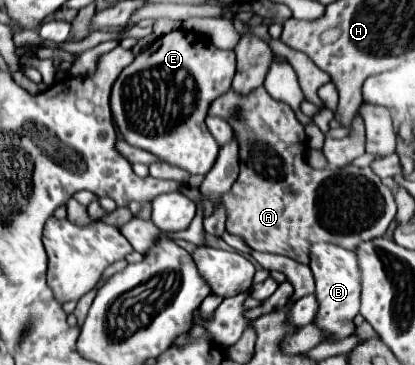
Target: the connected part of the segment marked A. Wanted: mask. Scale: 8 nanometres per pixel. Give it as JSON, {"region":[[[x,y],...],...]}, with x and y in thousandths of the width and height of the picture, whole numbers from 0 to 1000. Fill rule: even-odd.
{"region":[[[636,238],[612,244],[602,260],[578,266],[559,244],[525,266],[501,315],[525,315],[549,326],[559,342],[573,392],[578,392],[578,479],[559,518],[535,540],[540,567],[549,578],[545,627],[573,649],[583,649],[612,688],[631,693],[670,693],[704,704],[718,721],[742,721],[742,677],[761,660],[786,660],[819,671],[829,682],[858,682],[867,666],[887,655],[920,649],[954,589],[949,529],[920,501],[920,490],[892,458],[834,458],[834,496],[814,479],[814,468],[761,468],[742,452],[742,375],[733,364],[728,337],[713,326],[708,299],[670,271],[655,271]],[[800,490],[800,534],[771,534],[776,512]]]}

